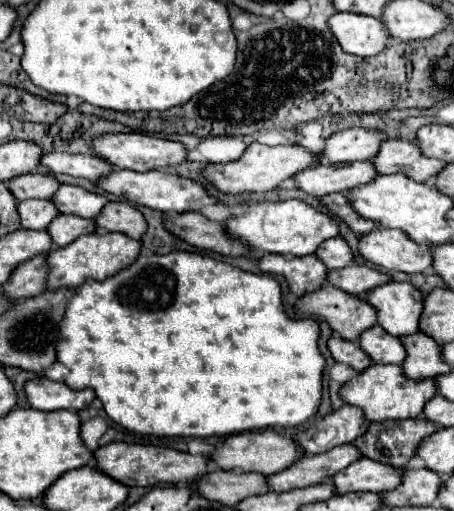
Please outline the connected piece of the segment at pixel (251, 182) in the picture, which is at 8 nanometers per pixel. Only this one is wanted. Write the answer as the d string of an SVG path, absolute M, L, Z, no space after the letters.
M250 144L244 156L236 162L226 162L226 164L208 164L204 170L204 176L216 184L220 192L228 194L242 194L242 192L268 192L278 188L284 180L290 176L296 176L304 168L310 168L320 162L320 154L312 152L308 148L296 146L296 144L286 144L286 146L264 146L264 144Z

